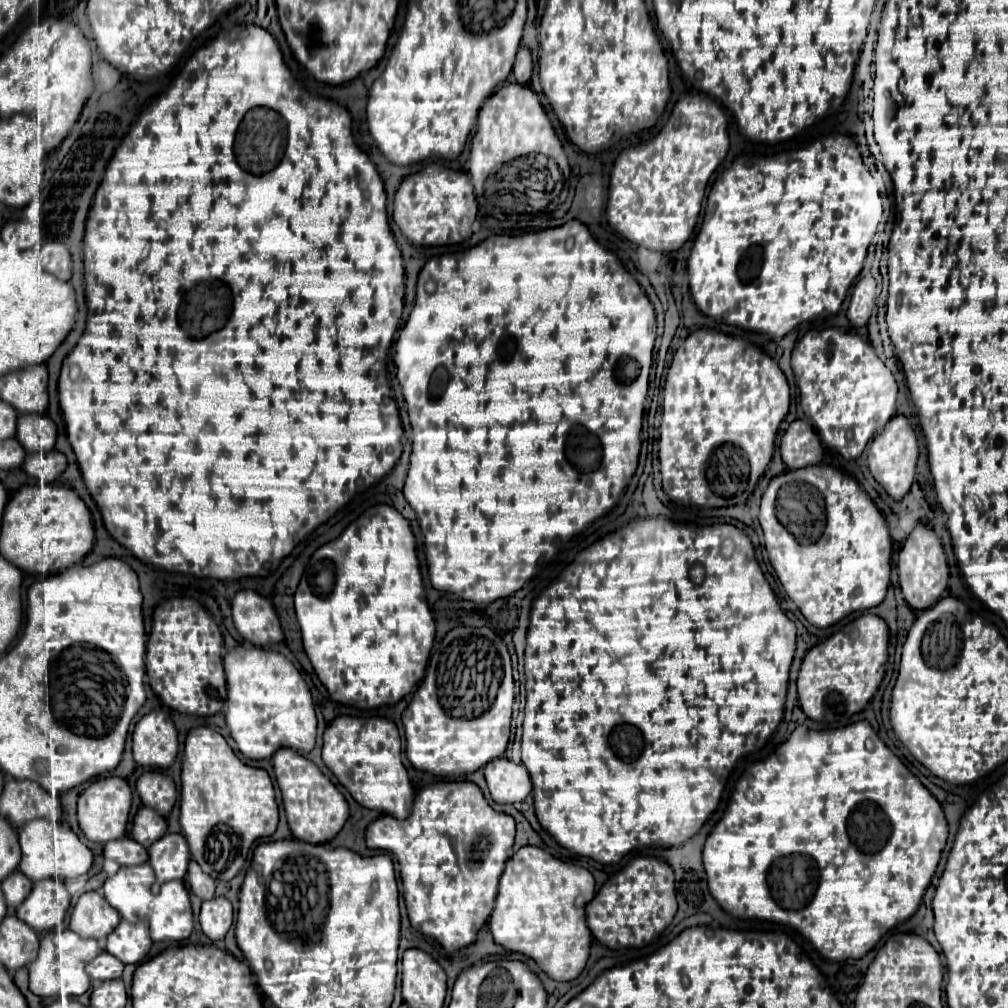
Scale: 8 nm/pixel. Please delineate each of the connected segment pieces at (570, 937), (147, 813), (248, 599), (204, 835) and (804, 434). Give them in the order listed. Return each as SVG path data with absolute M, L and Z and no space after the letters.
M524 846L506 862L490 932L496 944L532 958L548 978L568 982L580 976L590 956L592 934L586 926L586 904L592 898L594 878L588 870L562 862L536 846Z
M142 806L132 822L132 838L142 846L152 846L158 838L166 834L166 820L156 810Z
M240 590L232 600L232 620L238 634L254 646L284 640L274 606L254 590Z
M202 726L190 730L184 746L182 762L182 794L180 794L180 826L188 842L192 860L196 860L206 874L214 880L230 882L244 866L252 844L258 838L272 836L278 826L278 804L274 796L274 786L266 770L246 766L232 752L228 742L216 730Z
M794 420L782 436L780 454L788 470L798 470L802 466L820 464L824 448L816 430L806 420Z

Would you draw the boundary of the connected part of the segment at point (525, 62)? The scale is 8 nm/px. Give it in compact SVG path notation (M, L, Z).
M520 46L518 54L516 54L516 64L514 64L514 78L518 84L528 84L530 76L532 76L530 52L524 46Z

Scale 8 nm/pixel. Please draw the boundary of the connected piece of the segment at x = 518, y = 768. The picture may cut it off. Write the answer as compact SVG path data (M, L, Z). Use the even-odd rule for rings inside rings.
M496 758L484 766L486 784L496 804L522 802L532 792L532 780L526 766L506 758Z

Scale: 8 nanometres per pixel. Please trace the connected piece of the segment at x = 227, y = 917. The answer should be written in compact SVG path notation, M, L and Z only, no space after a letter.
M218 896L202 902L200 926L210 940L222 940L230 924L232 924L232 904L228 902L228 898Z

